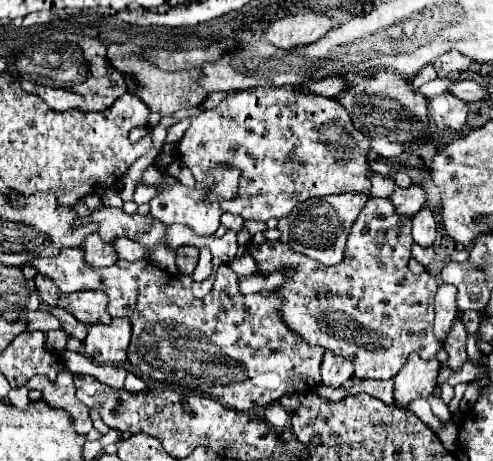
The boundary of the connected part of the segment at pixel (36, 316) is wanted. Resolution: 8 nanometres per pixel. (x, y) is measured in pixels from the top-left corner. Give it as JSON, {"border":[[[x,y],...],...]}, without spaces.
{"border":[[[39,309],[29,311],[25,315],[25,319],[27,319],[27,329],[25,331],[43,331],[43,333],[47,333],[51,329],[61,329],[59,321],[53,315],[49,315],[47,311],[39,311]]]}

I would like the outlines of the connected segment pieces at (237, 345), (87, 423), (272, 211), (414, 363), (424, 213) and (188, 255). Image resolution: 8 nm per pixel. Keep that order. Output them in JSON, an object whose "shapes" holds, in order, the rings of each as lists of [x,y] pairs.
{"shapes":[[[[61,249],[57,255],[37,257],[27,263],[35,267],[39,273],[51,277],[51,281],[63,291],[83,291],[83,289],[99,289],[109,295],[109,315],[129,317],[133,323],[133,337],[129,345],[129,363],[143,371],[149,377],[199,389],[203,393],[211,393],[215,399],[225,401],[227,407],[249,413],[259,411],[271,403],[275,403],[285,393],[305,393],[321,383],[319,365],[323,361],[323,349],[311,349],[303,339],[291,333],[281,317],[277,315],[279,299],[269,293],[253,293],[243,295],[237,287],[237,275],[225,265],[225,269],[217,271],[217,281],[213,291],[205,299],[193,297],[191,289],[181,287],[179,279],[169,275],[165,269],[151,265],[149,259],[139,259],[135,263],[117,259],[115,265],[103,269],[91,269],[83,263],[81,249]]],[[[63,369],[57,375],[57,381],[49,381],[47,377],[33,377],[27,381],[27,389],[37,389],[43,393],[43,399],[53,409],[63,409],[73,417],[75,429],[79,433],[91,431],[91,419],[89,409],[75,397],[75,385],[73,385],[73,373],[69,369]]],[[[257,87],[231,93],[231,97],[221,101],[215,109],[205,111],[191,121],[189,129],[177,145],[177,153],[179,161],[191,169],[197,183],[205,179],[205,173],[209,169],[217,169],[221,165],[237,165],[241,169],[239,193],[235,199],[223,201],[221,209],[241,215],[243,219],[281,219],[287,217],[295,205],[301,205],[311,197],[347,191],[367,193],[371,187],[367,179],[369,141],[353,127],[347,111],[335,99],[311,95],[291,87]]],[[[411,355],[405,367],[393,377],[395,381],[395,405],[407,407],[415,399],[427,399],[435,389],[435,373],[439,361],[423,361],[419,355]]],[[[425,207],[413,217],[413,241],[421,247],[433,247],[435,237],[437,237],[437,223],[433,219],[433,213]]],[[[189,245],[179,247],[177,253],[175,253],[175,261],[177,261],[179,271],[185,273],[185,275],[191,275],[195,265],[197,265],[197,257],[199,257],[199,249],[197,247],[189,247]]]]}

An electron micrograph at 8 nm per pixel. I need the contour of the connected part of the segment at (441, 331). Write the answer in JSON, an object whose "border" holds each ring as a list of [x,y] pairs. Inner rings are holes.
{"border":[[[441,285],[435,293],[435,337],[445,341],[451,323],[457,319],[457,303],[455,303],[457,289],[453,285]]]}

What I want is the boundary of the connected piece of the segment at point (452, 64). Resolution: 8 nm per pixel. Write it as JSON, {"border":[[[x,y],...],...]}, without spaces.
{"border":[[[450,51],[440,57],[441,69],[445,74],[466,70],[472,60],[457,51]]]}

